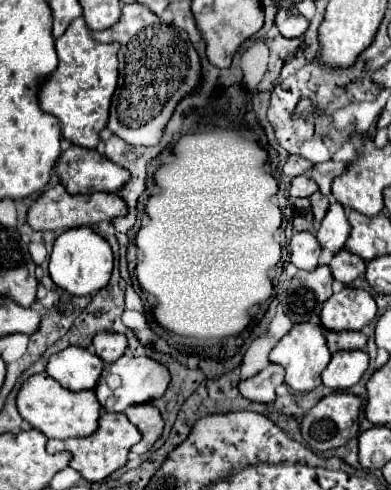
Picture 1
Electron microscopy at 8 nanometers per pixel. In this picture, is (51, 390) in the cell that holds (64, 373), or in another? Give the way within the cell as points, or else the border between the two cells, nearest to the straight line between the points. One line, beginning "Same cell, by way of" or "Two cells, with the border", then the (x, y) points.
Two cells, with the border (45, 371), (50, 376), (52, 376), (54, 380), (57, 380), (64, 388), (67, 388), (68, 390), (79, 392), (80, 390), (93, 389)

